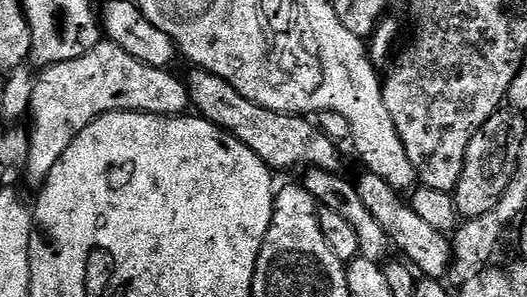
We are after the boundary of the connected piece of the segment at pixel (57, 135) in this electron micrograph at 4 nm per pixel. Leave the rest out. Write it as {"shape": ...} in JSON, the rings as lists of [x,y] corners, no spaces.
{"shape":[[[102,42],[90,50],[90,54],[82,54],[82,58],[74,58],[74,62],[62,62],[53,68],[45,68],[39,73],[30,109],[30,152],[26,175],[27,183],[43,185],[44,179],[54,170],[58,158],[66,154],[70,142],[90,126],[99,116],[111,112],[149,112],[152,116],[183,116],[189,111],[188,86],[183,79],[171,76],[171,71],[154,66],[146,66],[138,62],[138,58],[130,58],[126,50],[116,44]]]}

